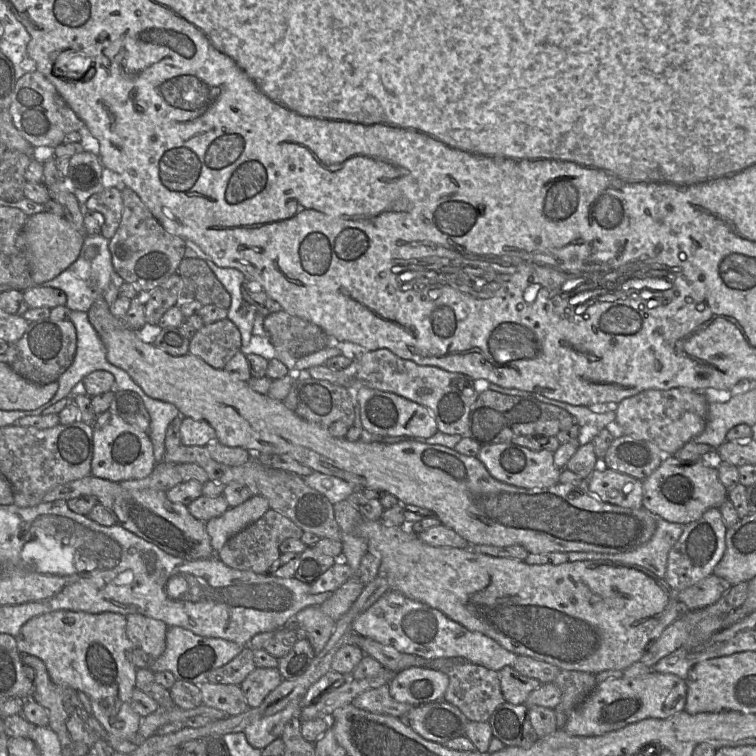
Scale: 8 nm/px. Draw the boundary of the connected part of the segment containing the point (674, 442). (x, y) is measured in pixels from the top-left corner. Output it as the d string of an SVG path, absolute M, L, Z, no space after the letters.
M690 388L646 390L623 399L616 409L616 423L623 435L652 443L664 456L673 456L701 434L707 423L709 401L706 392Z

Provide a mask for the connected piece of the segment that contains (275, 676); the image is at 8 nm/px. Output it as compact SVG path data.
M256 667L240 684L249 708L259 707L282 681L278 668Z

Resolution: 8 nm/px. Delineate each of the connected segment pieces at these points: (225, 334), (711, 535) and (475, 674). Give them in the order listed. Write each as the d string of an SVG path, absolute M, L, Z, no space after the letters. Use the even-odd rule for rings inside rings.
M228 318L204 324L190 339L189 353L198 356L215 369L224 369L241 350L241 334Z
M720 508L707 510L701 518L685 525L680 538L671 548L664 580L674 591L691 587L713 574L713 569L721 560L725 551L726 526Z
M471 662L454 663L441 670L449 677L443 700L458 707L469 721L488 722L492 713L506 700L503 697L498 671Z

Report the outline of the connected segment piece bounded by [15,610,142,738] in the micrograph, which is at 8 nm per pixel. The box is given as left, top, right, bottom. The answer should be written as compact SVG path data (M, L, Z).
M57 610L29 619L15 637L18 652L38 657L46 666L51 681L60 686L84 692L90 699L91 712L107 734L119 738L138 732L142 717L131 707L136 671L132 661L132 643L126 635L126 617L119 613L91 614L82 611Z

